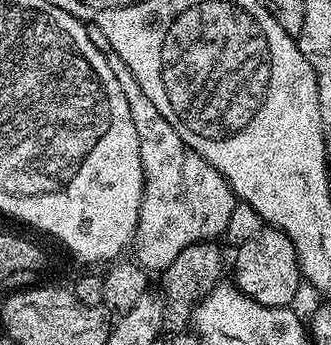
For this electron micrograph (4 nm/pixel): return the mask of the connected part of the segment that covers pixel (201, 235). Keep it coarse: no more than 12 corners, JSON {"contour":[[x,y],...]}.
{"contour":[[90,25],[140,137],[132,251],[161,273],[225,236],[236,196]]}

